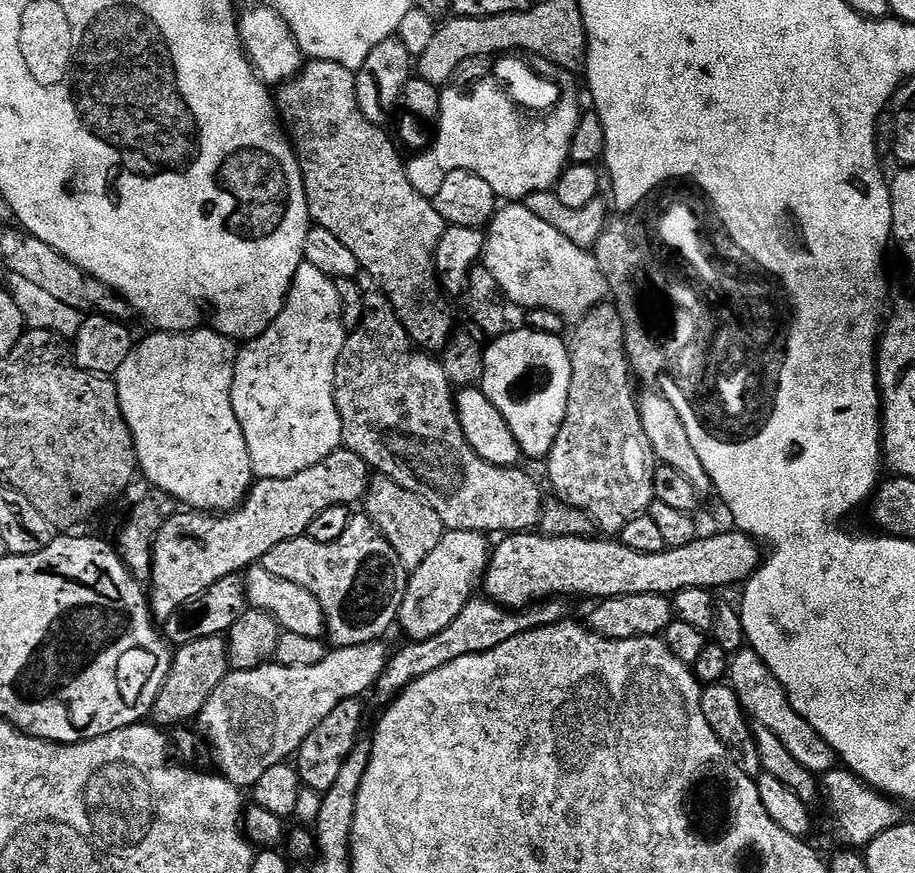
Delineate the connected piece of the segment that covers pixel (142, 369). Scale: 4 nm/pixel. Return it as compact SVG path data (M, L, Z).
M197 328L195 332L153 331L148 335L152 336L133 347L114 377L118 402L134 440L139 475L145 476L155 491L164 492L185 509L230 512L243 504L254 483L250 450L246 450L246 438L242 426L238 426L232 401L237 341L211 328Z

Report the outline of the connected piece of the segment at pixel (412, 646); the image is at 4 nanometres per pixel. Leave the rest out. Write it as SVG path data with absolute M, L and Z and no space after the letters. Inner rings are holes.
M473 598L462 606L462 614L442 630L442 634L434 634L429 640L413 640L404 642L398 652L393 651L388 657L388 664L376 679L374 697L380 706L387 706L404 692L418 678L426 678L426 674L434 674L434 670L442 670L450 662L458 662L458 658L466 658L474 654L486 654L486 650L494 650L494 646L502 646L502 642L510 642L510 638L518 638L518 634L529 632L535 628L545 628L551 624L561 623L568 612L563 599L553 598L531 604L523 610L504 608L487 598Z

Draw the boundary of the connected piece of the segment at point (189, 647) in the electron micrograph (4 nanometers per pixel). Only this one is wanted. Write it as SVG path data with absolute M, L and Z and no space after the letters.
M224 636L198 638L198 642L179 645L173 651L170 674L158 694L150 713L151 723L161 730L179 729L187 720L195 721L206 706L210 694L218 690L218 682L228 676L228 642Z

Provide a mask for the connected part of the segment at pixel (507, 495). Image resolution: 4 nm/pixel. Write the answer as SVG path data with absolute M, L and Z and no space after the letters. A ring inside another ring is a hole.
M368 278L363 281L364 285L364 317L357 328L351 329L347 333L344 349L336 363L336 405L338 414L342 422L342 444L349 448L354 454L358 454L368 463L369 469L375 470L379 475L389 476L398 486L406 486L418 498L425 500L442 518L445 529L457 532L458 530L470 530L471 532L482 532L493 534L528 534L540 523L540 516L544 512L545 493L540 493L540 488L536 485L536 480L528 472L523 472L523 467L507 468L506 466L494 466L486 462L486 458L478 458L466 442L466 434L462 434L462 426L456 417L456 402L454 399L454 385L446 378L446 370L443 363L435 355L429 354L413 344L412 339L406 334L402 322L396 316L388 296L381 288L377 288L375 280Z

